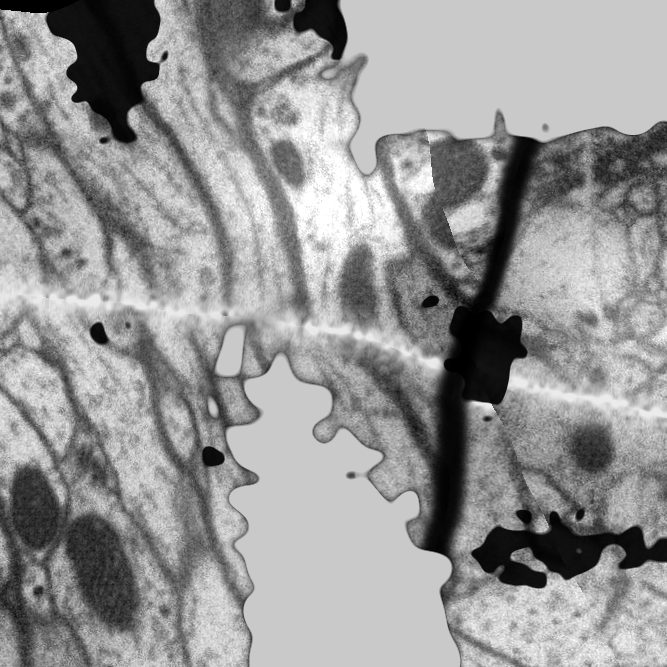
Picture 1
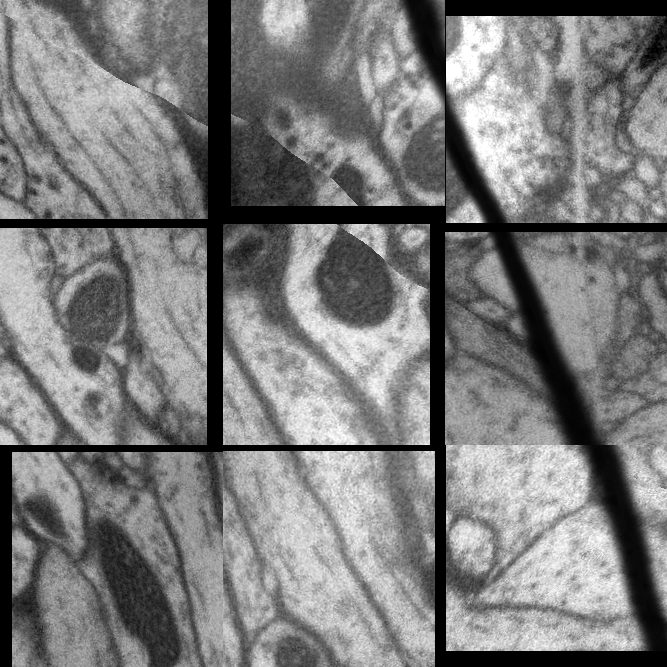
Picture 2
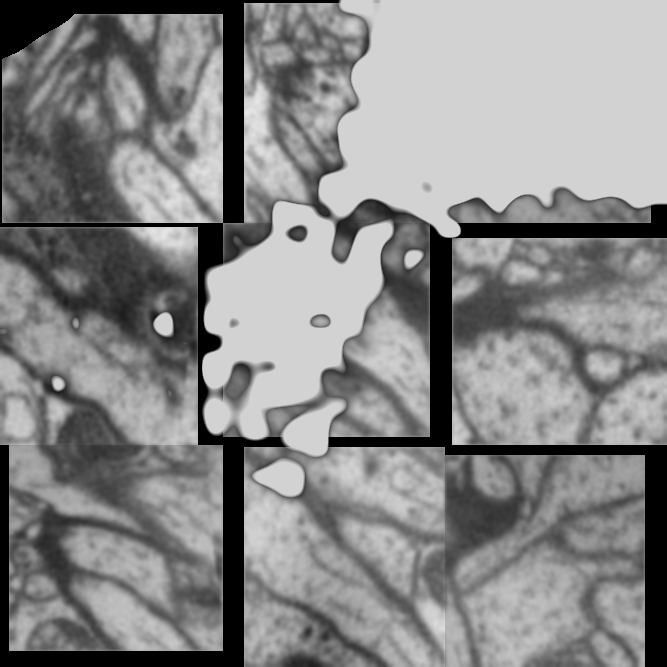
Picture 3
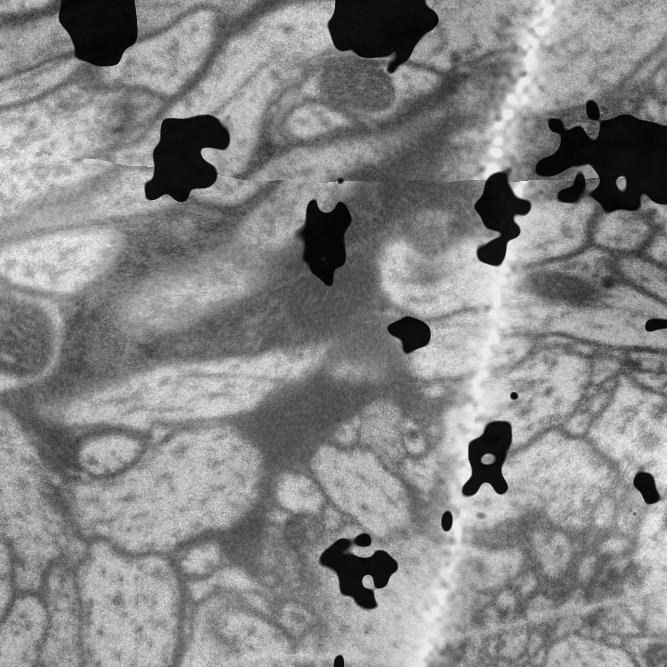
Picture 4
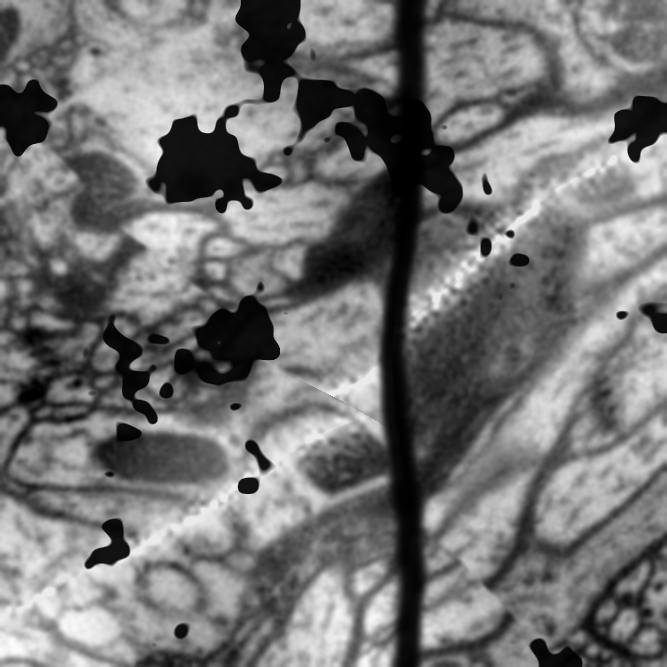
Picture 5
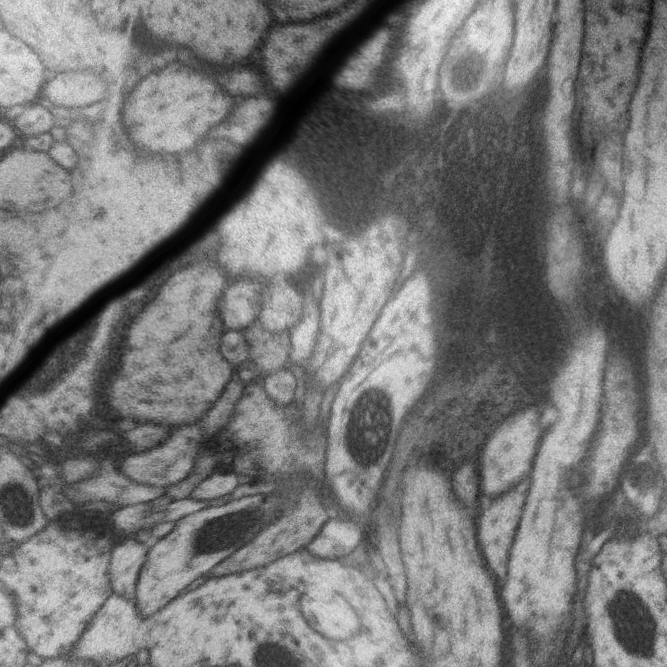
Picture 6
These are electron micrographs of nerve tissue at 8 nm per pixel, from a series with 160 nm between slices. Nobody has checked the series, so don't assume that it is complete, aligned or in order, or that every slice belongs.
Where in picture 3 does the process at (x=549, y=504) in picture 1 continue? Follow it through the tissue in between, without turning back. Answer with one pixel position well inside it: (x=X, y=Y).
(x=605, y=369)

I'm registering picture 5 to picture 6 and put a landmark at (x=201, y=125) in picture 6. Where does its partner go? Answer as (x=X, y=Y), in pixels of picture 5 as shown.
(x=382, y=51)

